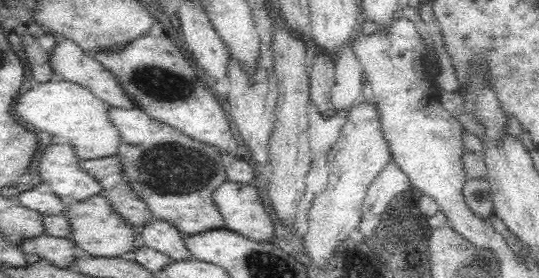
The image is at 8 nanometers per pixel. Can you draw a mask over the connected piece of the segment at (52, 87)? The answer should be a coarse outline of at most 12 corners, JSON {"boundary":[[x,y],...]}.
{"boundary":[[79,82],[40,83],[17,104],[81,159],[119,152],[113,104]]}

